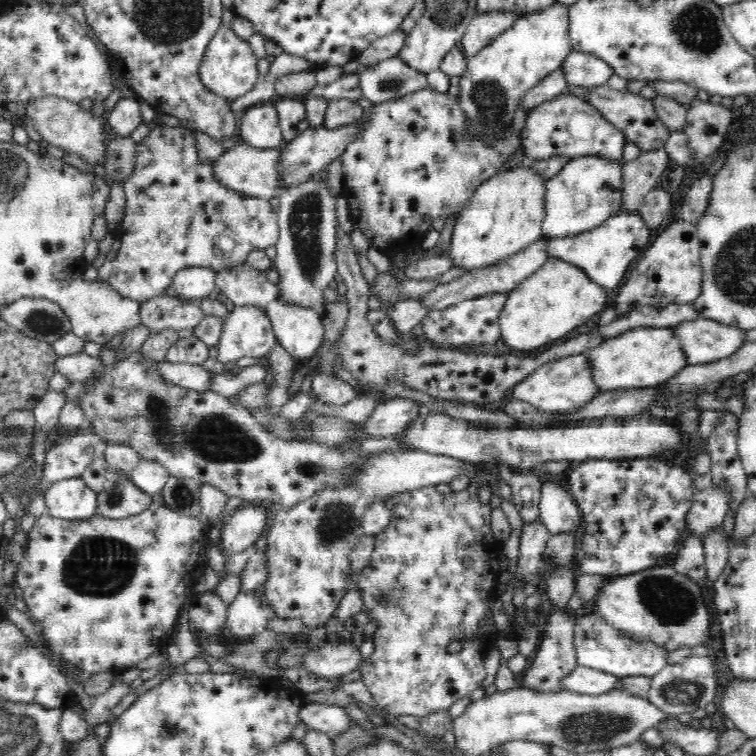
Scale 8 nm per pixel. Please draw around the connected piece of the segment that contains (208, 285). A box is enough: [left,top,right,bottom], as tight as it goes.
[171,268,217,300]

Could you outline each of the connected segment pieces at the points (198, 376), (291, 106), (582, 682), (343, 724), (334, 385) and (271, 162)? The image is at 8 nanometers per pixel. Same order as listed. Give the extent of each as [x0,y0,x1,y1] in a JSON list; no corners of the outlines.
[[158,361,214,392],[273,98,310,143],[563,664,623,695],[298,702,350,736],[311,370,357,406],[211,144,283,200]]

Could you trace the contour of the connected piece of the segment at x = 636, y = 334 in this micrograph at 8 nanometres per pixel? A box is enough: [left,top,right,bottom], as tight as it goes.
[586,327,688,392]

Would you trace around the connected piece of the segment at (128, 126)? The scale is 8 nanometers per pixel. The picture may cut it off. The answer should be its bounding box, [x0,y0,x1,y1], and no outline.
[105,96,144,138]

